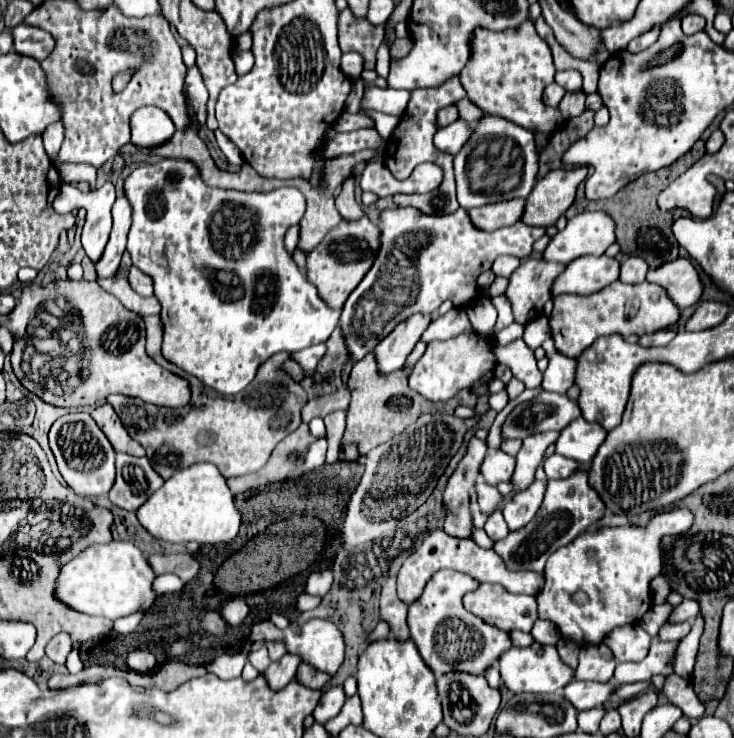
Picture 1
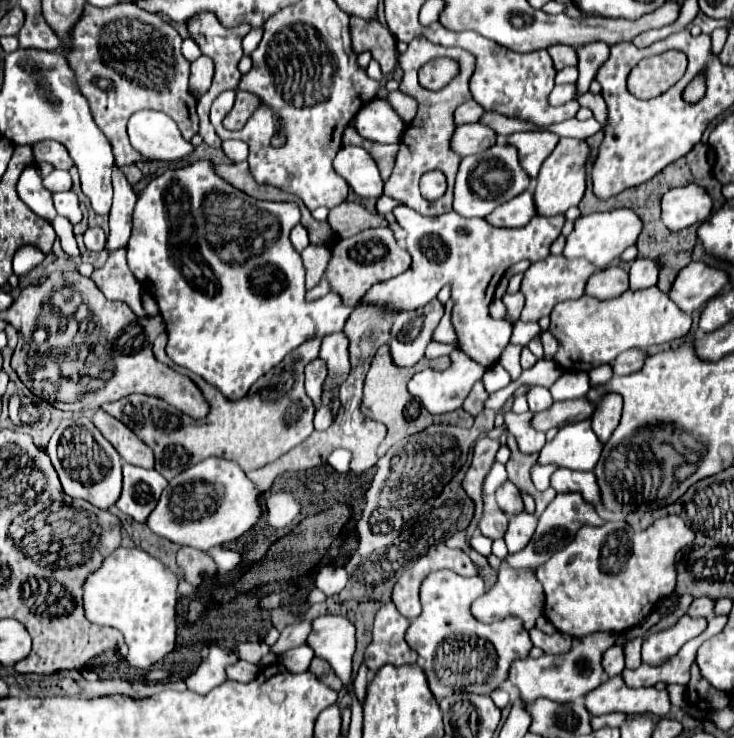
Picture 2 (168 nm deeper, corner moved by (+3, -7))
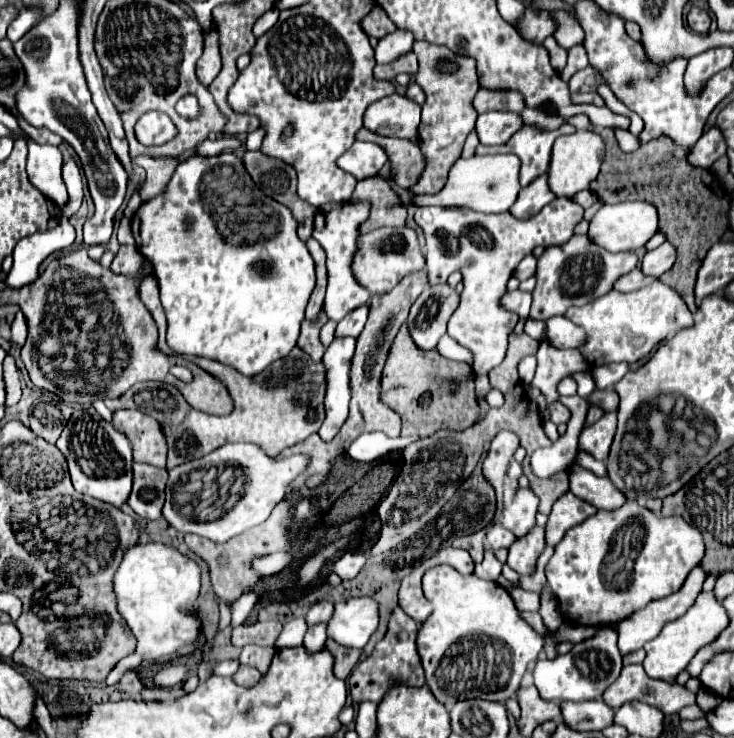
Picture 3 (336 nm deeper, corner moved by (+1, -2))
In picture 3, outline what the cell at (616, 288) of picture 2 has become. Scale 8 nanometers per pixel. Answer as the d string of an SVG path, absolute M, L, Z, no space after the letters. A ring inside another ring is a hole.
M636 267L636 269L632 269L630 273L626 273L624 277L618 279L616 285L614 285L614 289L620 291L620 293L630 293L630 291L636 291L636 289L648 285L648 283L650 283L650 279L646 275L642 275L640 269Z

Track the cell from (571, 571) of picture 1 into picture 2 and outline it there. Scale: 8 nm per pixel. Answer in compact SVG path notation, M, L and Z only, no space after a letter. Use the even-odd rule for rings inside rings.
M666 516L666 518L660 518L656 520L650 528L646 530L640 530L640 534L636 534L632 530L632 526L626 522L626 520L614 520L614 522L606 522L604 526L582 526L574 538L574 542L570 542L566 548L562 548L558 554L554 554L548 562L544 562L540 568L538 568L538 580L544 584L544 592L546 592L546 604L544 604L544 614L546 618L556 626L558 632L564 632L564 634L570 634L570 636L582 636L582 634L592 634L596 630L610 630L610 632L624 632L628 630L630 626L642 622L642 618L646 618L646 614L652 612L652 608L660 602L660 598L668 598L674 588L676 588L676 554L690 546L694 542L694 532L684 524L684 520L680 516Z

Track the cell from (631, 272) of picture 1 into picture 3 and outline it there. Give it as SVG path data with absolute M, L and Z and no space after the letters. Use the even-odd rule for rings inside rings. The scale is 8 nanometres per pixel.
M662 243L660 247L652 249L652 251L646 251L646 255L642 257L642 263L640 263L640 269L646 277L660 277L662 273L666 273L672 265L674 265L674 259L676 259L676 251L670 243Z

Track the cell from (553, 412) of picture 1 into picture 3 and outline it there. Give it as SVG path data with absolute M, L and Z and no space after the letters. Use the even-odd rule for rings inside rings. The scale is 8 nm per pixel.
M602 389L602 391L594 391L590 397L588 397L588 401L590 401L590 405L600 405L600 407L604 407L606 411L612 411L612 409L616 409L618 405L616 405L616 391L614 389Z

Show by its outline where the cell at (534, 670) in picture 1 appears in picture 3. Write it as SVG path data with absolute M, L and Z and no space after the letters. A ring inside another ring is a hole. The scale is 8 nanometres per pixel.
M602 627L590 639L584 639L572 647L566 655L554 659L540 657L530 675L534 685L546 701L590 701L600 699L602 693L616 681L622 671L622 655L616 647L616 633L612 627Z

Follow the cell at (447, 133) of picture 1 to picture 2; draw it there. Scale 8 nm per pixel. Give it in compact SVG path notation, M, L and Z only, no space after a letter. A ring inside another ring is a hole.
M462 124L454 132L452 146L458 156L468 156L468 154L478 154L482 150L488 150L494 146L498 140L498 134L490 130L486 124Z

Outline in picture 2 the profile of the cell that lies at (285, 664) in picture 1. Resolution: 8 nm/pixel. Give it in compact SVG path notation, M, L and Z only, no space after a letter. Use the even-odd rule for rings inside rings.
M302 644L302 646L292 648L292 650L288 650L286 654L282 654L282 656L280 656L280 662L282 662L290 672L300 674L300 672L306 672L306 670L308 670L312 658L314 658L314 650L312 650L308 644Z

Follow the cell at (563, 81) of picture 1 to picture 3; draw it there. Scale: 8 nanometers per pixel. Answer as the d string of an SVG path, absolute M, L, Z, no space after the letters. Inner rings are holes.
M582 45L572 47L572 49L568 51L568 63L566 63L564 71L560 73L562 81L568 81L576 71L580 71L580 69L584 69L584 67L588 67L588 57L586 57L584 47L582 47Z

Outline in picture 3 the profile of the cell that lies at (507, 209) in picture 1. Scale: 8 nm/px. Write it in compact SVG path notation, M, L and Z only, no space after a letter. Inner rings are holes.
M540 175L532 185L526 185L520 189L520 197L516 199L516 205L512 205L512 213L516 219L528 219L536 215L544 205L548 205L554 199L554 195L548 189L548 177Z

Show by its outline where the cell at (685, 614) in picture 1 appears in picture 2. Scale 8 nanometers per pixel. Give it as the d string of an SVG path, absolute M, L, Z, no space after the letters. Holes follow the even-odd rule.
M700 596L692 602L688 614L694 614L694 616L704 616L704 618L710 618L714 614L714 604L716 600L710 598L710 596Z

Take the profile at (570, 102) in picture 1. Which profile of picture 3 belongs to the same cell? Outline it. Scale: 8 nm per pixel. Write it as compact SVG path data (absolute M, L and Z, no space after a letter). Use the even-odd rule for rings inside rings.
M554 11L558 15L558 29L554 39L564 47L564 49L572 49L574 45L582 45L584 43L584 31L582 27L572 21L572 17L566 11Z

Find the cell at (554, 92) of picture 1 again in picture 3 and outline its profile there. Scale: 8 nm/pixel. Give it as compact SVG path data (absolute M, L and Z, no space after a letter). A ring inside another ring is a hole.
M586 67L578 73L572 75L572 79L568 81L568 87L570 87L570 93L586 93L586 91L596 91L596 77L598 77L598 85L604 83L602 77L592 69L592 67Z

